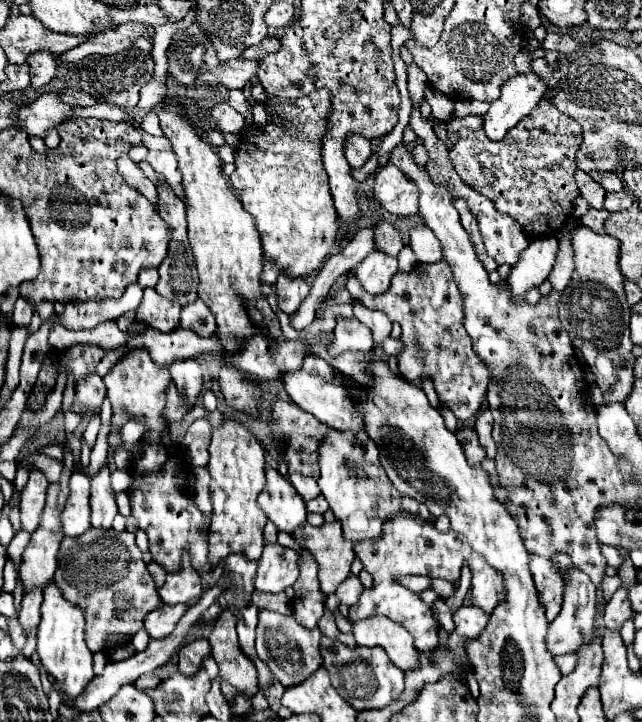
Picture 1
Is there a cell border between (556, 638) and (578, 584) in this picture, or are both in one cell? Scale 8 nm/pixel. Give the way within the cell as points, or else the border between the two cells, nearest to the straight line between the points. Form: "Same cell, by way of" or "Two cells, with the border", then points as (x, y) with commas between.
Same cell, by way of (568, 611)

